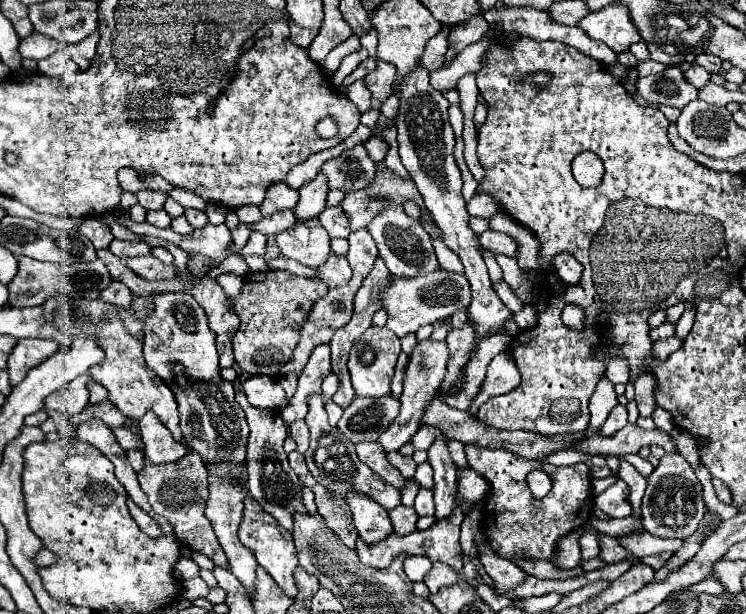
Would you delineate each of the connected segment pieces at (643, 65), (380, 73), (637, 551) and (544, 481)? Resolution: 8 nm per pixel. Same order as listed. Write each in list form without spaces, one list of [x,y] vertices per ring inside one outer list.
[[[647,59],[647,61],[639,61],[637,63],[637,73],[639,73],[639,77],[643,77],[643,75],[651,75],[651,73],[659,73],[659,71],[663,71],[663,69],[667,69],[669,65],[665,65],[665,63],[657,63],[657,61],[653,61],[653,59]]]
[[[375,59],[377,67],[375,71],[371,71],[363,81],[365,85],[369,87],[373,99],[377,101],[383,101],[391,95],[393,87],[395,87],[395,81],[397,81],[397,75],[395,75],[395,65],[391,63],[385,63],[381,59]]]
[[[643,531],[643,533],[625,535],[623,539],[619,539],[619,545],[625,547],[627,551],[631,551],[637,557],[645,557],[645,555],[661,553],[661,551],[675,553],[683,545],[683,541],[679,541],[679,539],[659,539],[659,537],[653,537],[647,531]]]
[[[541,469],[531,471],[531,473],[527,475],[527,483],[529,483],[531,493],[533,493],[537,499],[545,497],[545,495],[551,491],[551,479],[549,479],[549,475],[547,475],[545,471],[541,471]]]

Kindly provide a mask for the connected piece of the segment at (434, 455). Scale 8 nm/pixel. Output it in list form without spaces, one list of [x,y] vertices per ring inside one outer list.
[[[439,437],[429,449],[429,463],[435,471],[435,507],[437,519],[447,519],[457,507],[457,465],[453,463],[445,439]]]

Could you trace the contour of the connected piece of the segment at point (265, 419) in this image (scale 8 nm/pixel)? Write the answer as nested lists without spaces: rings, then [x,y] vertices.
[[[243,391],[235,393],[237,403],[245,411],[247,425],[249,425],[249,443],[247,443],[247,489],[255,501],[263,505],[263,509],[279,521],[279,525],[287,531],[293,531],[293,515],[295,513],[307,513],[305,505],[301,503],[301,481],[295,475],[295,471],[289,467],[287,455],[283,451],[283,441],[287,437],[285,423],[281,415],[273,409],[257,409],[249,405]]]

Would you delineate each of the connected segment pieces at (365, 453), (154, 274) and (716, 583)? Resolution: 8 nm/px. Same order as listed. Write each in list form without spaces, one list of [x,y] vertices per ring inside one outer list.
[[[359,443],[357,445],[357,455],[359,459],[369,465],[369,469],[373,469],[383,481],[391,483],[397,489],[405,487],[405,479],[403,475],[387,461],[387,453],[379,443]]]
[[[153,255],[125,259],[125,265],[147,281],[159,281],[159,279],[169,281],[175,277],[175,265],[165,265],[159,259],[155,259]]]
[[[709,577],[709,579],[705,579],[705,581],[701,581],[701,583],[697,583],[697,585],[693,585],[693,587],[689,587],[689,591],[695,591],[695,593],[703,593],[703,592],[714,592],[714,596],[719,596],[725,591],[725,587],[723,587],[723,583],[719,581],[719,579],[715,579],[715,577]]]

